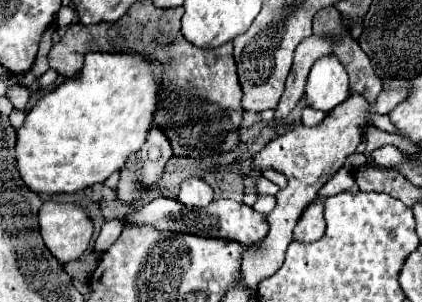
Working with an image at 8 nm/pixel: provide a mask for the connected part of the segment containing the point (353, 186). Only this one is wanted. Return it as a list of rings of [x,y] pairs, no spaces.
[[[343,167],[339,169],[319,191],[319,195],[325,199],[325,197],[331,197],[331,195],[337,195],[337,193],[343,193],[343,191],[357,191],[357,183],[353,179],[353,175]]]

